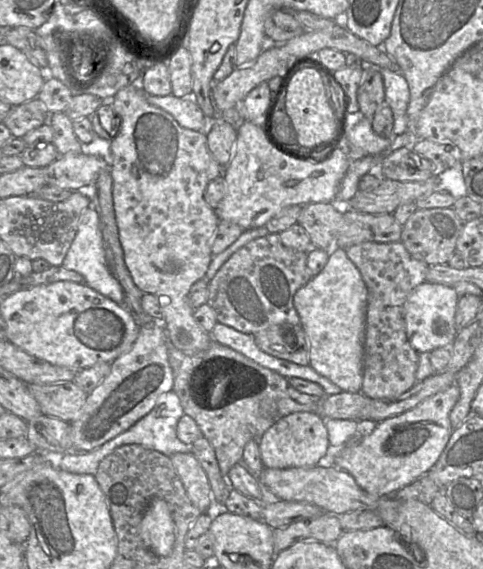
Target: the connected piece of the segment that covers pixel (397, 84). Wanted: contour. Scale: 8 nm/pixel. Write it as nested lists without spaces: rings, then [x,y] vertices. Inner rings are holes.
[[[379,68],[379,71],[384,83],[385,102],[393,113],[393,133],[400,135],[408,129],[406,117],[410,100],[408,83],[400,72],[393,72],[387,68]]]

